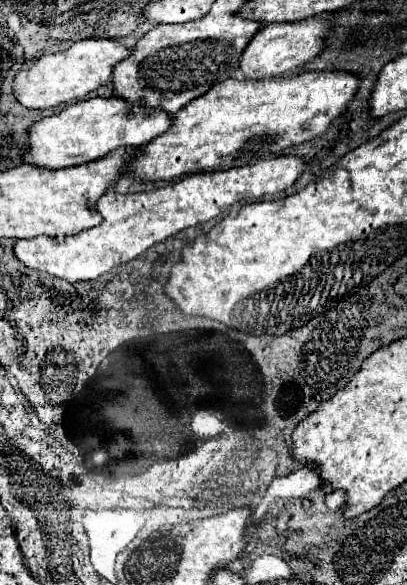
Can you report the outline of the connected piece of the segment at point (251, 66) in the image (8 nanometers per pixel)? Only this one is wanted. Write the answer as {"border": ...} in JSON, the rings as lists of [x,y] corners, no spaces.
{"border":[[[308,18],[302,22],[290,24],[264,24],[256,38],[248,42],[244,50],[244,58],[240,58],[240,72],[244,78],[258,80],[258,78],[274,78],[284,76],[286,72],[294,72],[296,68],[310,62],[316,54],[320,54],[326,38],[326,30],[330,24],[322,18]]]}

